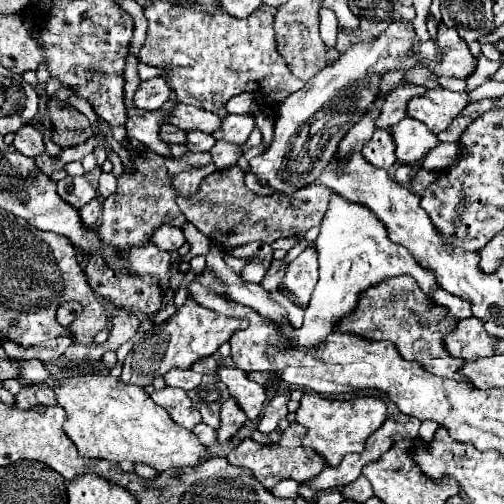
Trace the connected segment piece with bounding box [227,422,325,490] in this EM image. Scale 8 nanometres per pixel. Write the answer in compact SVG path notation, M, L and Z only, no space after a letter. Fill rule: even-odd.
M291 422L289 428L281 432L279 442L259 444L259 442L255 442L253 438L245 438L245 440L239 442L239 446L235 446L235 448L229 452L227 460L229 460L229 464L233 464L233 466L249 468L249 470L257 476L257 480L259 480L261 484L265 484L265 488L269 488L269 490L271 490L273 486L277 486L277 484L279 484L281 480L285 480L285 478L293 478L293 480L297 480L297 482L307 482L307 480L315 478L315 476L325 468L325 460L321 460L321 458L317 456L317 452L313 452L311 448L301 448L301 436L303 436L303 434L305 434L305 430L303 430L299 424Z

